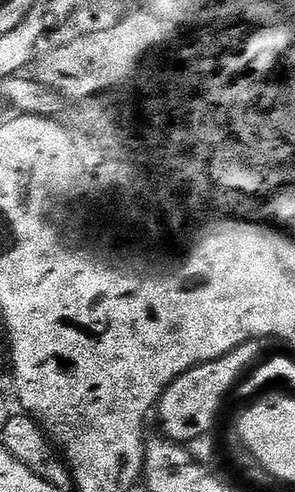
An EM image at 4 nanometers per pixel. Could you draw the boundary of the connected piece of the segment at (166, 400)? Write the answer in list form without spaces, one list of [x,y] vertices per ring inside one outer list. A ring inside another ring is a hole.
[[[239,347],[231,354],[221,356],[219,360],[211,360],[205,364],[183,372],[171,386],[165,390],[154,409],[154,416],[160,419],[160,428],[169,441],[181,446],[196,440],[200,436],[209,435],[216,424],[216,415],[220,412],[220,403],[225,403],[226,390],[230,389],[244,372],[249,360],[247,350]]]

